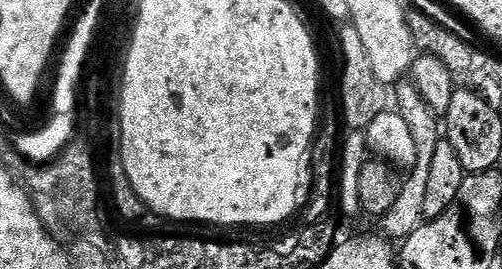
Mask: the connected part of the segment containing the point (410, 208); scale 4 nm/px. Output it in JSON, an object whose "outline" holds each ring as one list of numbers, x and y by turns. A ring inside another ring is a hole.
{"outline":[[404,79,394,86,393,97,399,100,399,109,397,116,405,119,406,125,409,127,409,135,413,135,413,144,417,147,417,163,410,170,411,173,402,182,399,194,397,195,397,203,393,203,393,207,381,218,381,230,384,238,390,239,392,242,402,242,403,238,413,235,413,231,417,231,417,227,423,224,425,218,425,187,429,180,429,166,433,163,433,151,437,151,441,140,441,121,440,118,429,107,429,103,425,103,425,99,421,99,421,91,417,91,417,87,409,79]]}

